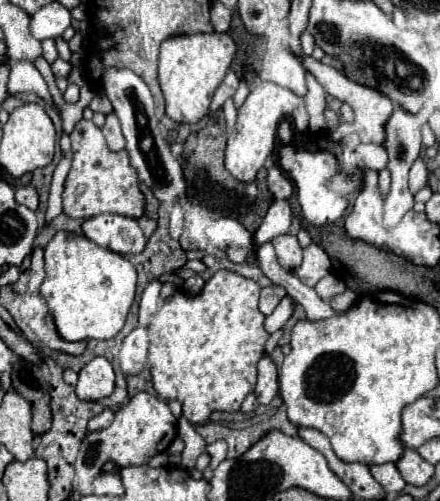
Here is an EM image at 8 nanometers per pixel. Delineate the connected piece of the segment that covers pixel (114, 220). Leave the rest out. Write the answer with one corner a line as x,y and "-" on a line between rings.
97,215
85,219
81,225
87,239
95,241
97,245
111,249
119,255
129,253
143,253
147,239
139,227
139,223
131,217
123,215

